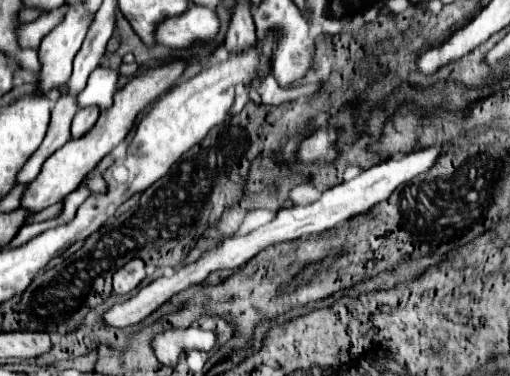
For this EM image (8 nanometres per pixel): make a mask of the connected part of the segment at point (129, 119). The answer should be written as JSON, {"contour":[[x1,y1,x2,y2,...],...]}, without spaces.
{"contour":[[172,62,172,64,166,64,166,66,148,68,148,70,142,70,140,74,136,74,122,90,116,92,112,108,108,108,106,112,100,114,98,122,94,124,94,128,86,136,66,142,62,148,58,148,42,164,42,170,36,176,36,180,32,180,26,186,26,190,22,192,20,206,24,210,30,210,30,212,40,212,40,210,44,210,52,204,62,202,70,192,74,192,80,186,80,182,84,180,84,176,100,162,100,158,104,158,108,152,112,152,126,138,128,130,132,128,136,114,144,106,148,106,152,100,156,100,160,94,164,94,170,88,170,84,184,72,184,66,186,66,184,62]]}

